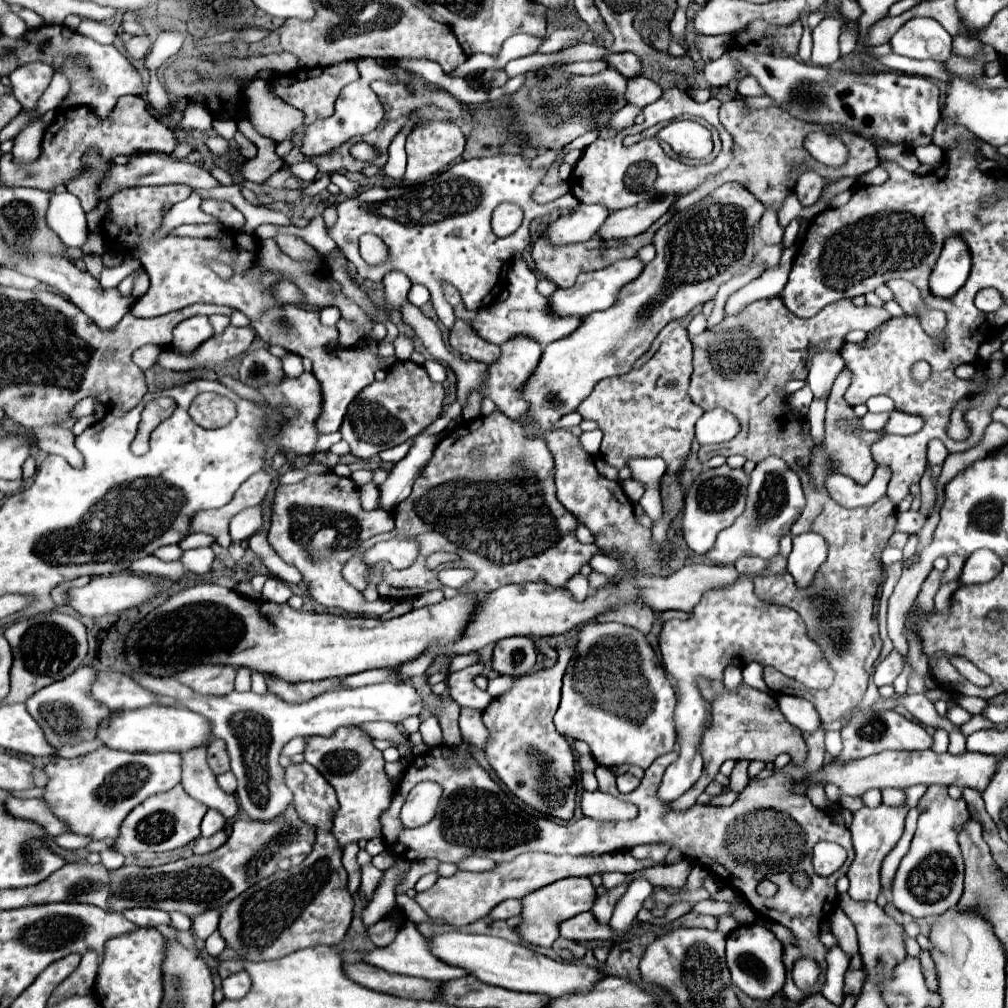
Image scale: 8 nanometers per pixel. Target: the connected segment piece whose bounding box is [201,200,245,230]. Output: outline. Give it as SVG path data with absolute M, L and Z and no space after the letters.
M203 200L201 204L201 210L211 214L211 216L217 216L221 220L223 226L227 228L233 228L233 230L239 230L243 224L245 224L245 218L243 214L229 202L219 202L219 200Z

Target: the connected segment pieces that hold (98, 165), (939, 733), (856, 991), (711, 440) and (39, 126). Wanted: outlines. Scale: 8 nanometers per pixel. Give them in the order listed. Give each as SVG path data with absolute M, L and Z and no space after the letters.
M89 150L89 154L85 156L85 162L91 162L91 168L87 170L87 174L81 174L81 178L75 178L73 182L69 182L67 190L81 200L81 206L85 210L91 210L99 204L97 188L99 188L101 176L109 168L109 164L101 162L101 158L97 158L97 150Z
M937 728L935 734L933 734L933 750L943 752L943 750L947 750L947 746L949 746L949 736L947 736L947 732L945 732L943 728Z
M859 968L859 970L847 970L845 972L847 974L847 978L845 978L845 996L859 996L861 994L861 988L863 988L863 984L865 984L865 972L863 972L863 968Z
M715 408L703 414L701 420L695 424L695 440L699 444L721 444L729 442L737 434L737 418L727 410Z
M37 118L25 130L21 130L15 138L13 158L17 164L33 162L41 154L41 140L43 140L43 122Z

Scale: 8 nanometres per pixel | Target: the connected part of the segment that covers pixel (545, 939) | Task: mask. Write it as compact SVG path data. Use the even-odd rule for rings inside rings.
M563 878L563 880L551 882L521 898L521 906L523 906L521 920L513 928L513 932L527 944L551 948L553 942L559 938L559 924L581 912L591 910L595 898L597 898L595 888L589 878Z

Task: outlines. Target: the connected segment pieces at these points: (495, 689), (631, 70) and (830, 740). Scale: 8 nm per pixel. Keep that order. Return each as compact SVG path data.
M497 676L497 678L489 680L487 692L489 692L493 698L497 698L499 694L505 694L505 690L509 690L511 684L513 684L513 678L509 678L509 676Z
M631 52L610 54L603 57L603 60L618 70L626 78L637 76L641 69L641 63L638 57Z
M827 730L825 732L825 744L827 744L827 752L837 756L841 752L841 738L837 730Z

